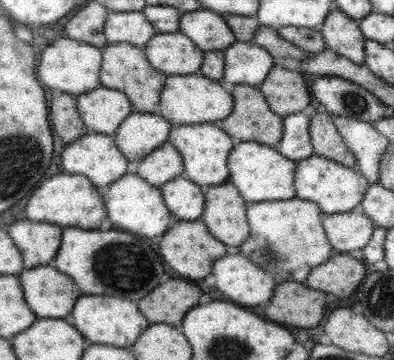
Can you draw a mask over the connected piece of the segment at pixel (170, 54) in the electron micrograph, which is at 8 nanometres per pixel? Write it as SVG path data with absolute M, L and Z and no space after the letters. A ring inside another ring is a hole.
M181 32L156 33L145 44L143 54L153 69L166 76L197 74L204 52Z

